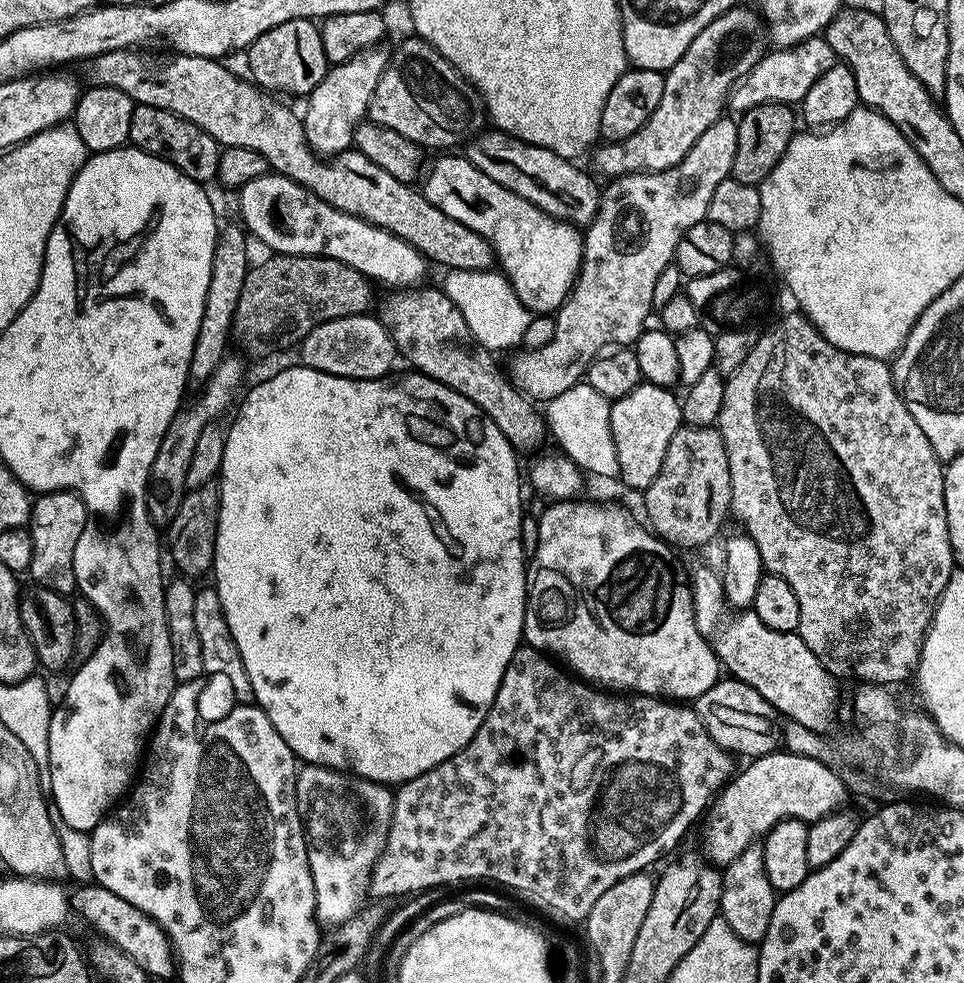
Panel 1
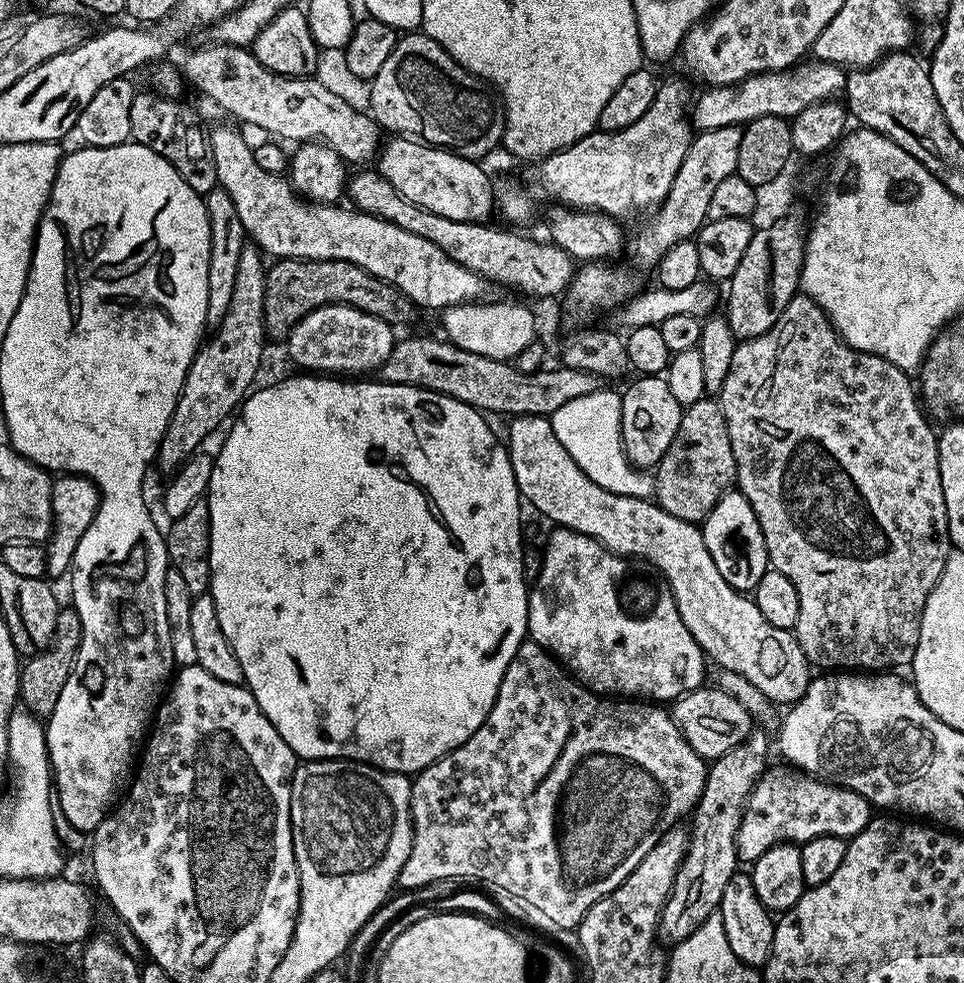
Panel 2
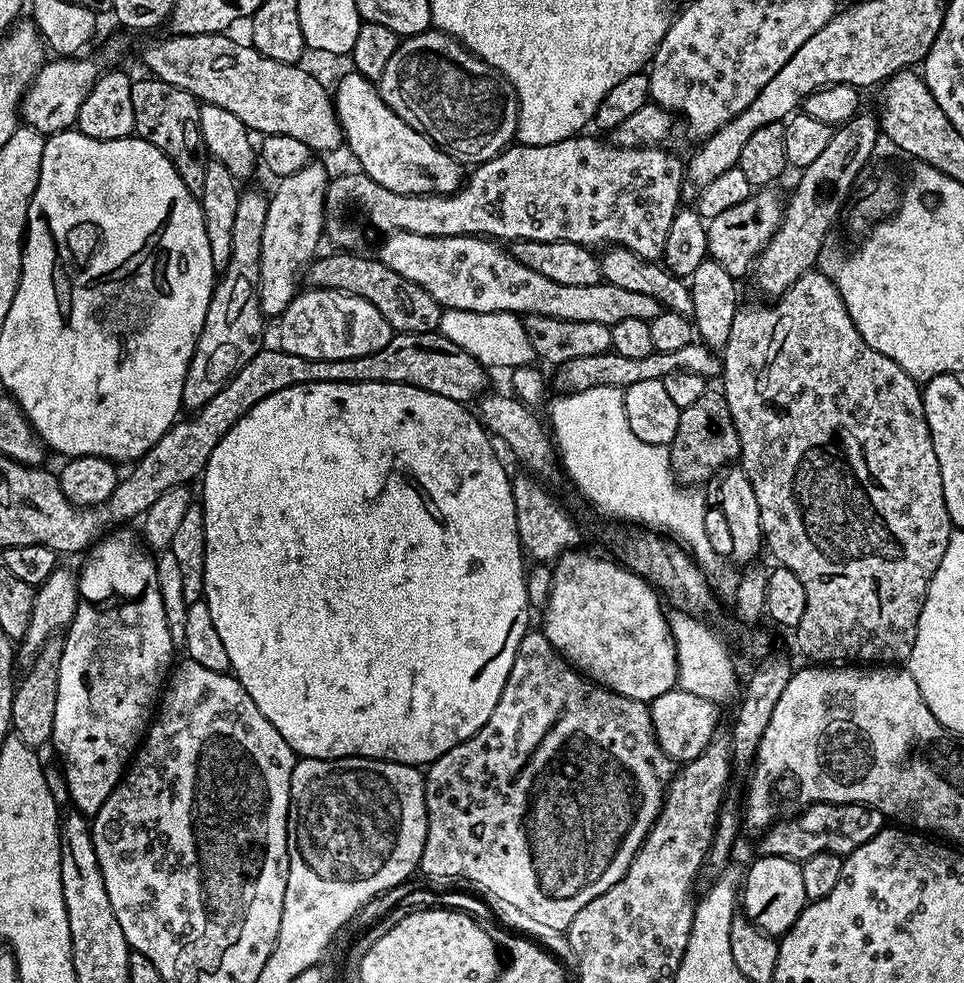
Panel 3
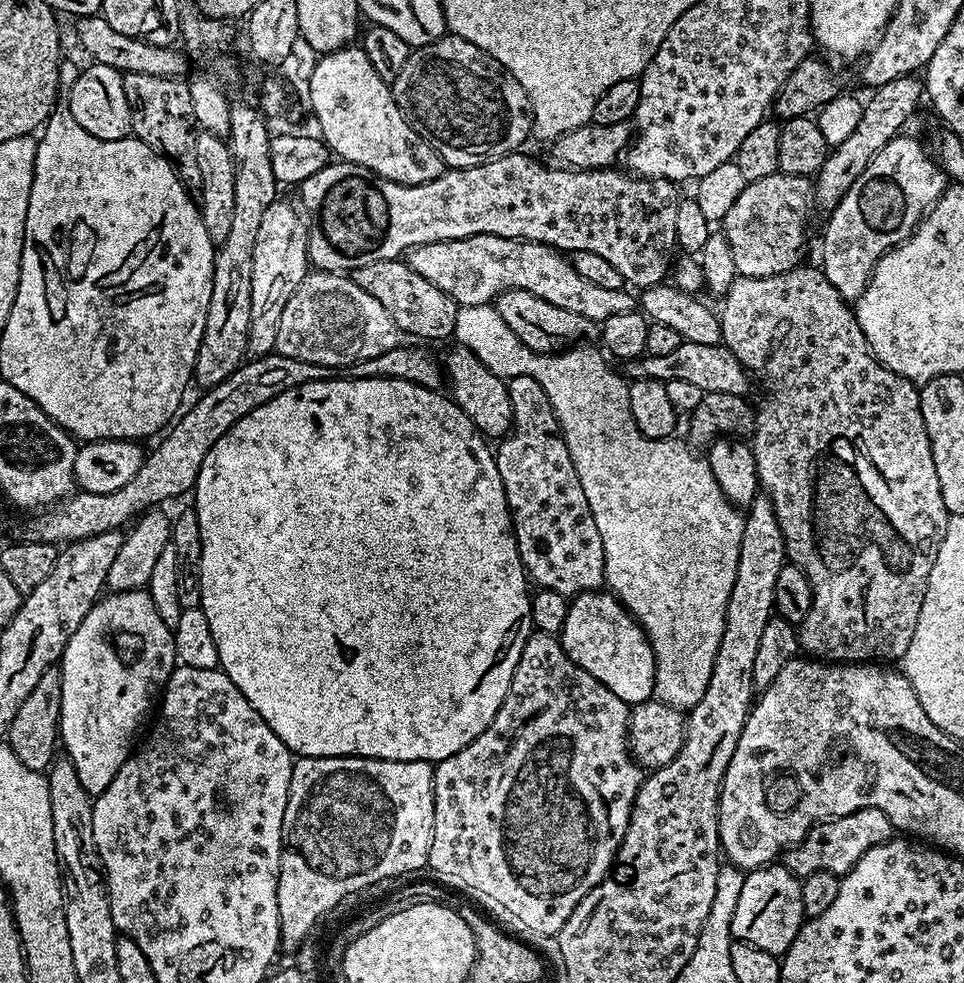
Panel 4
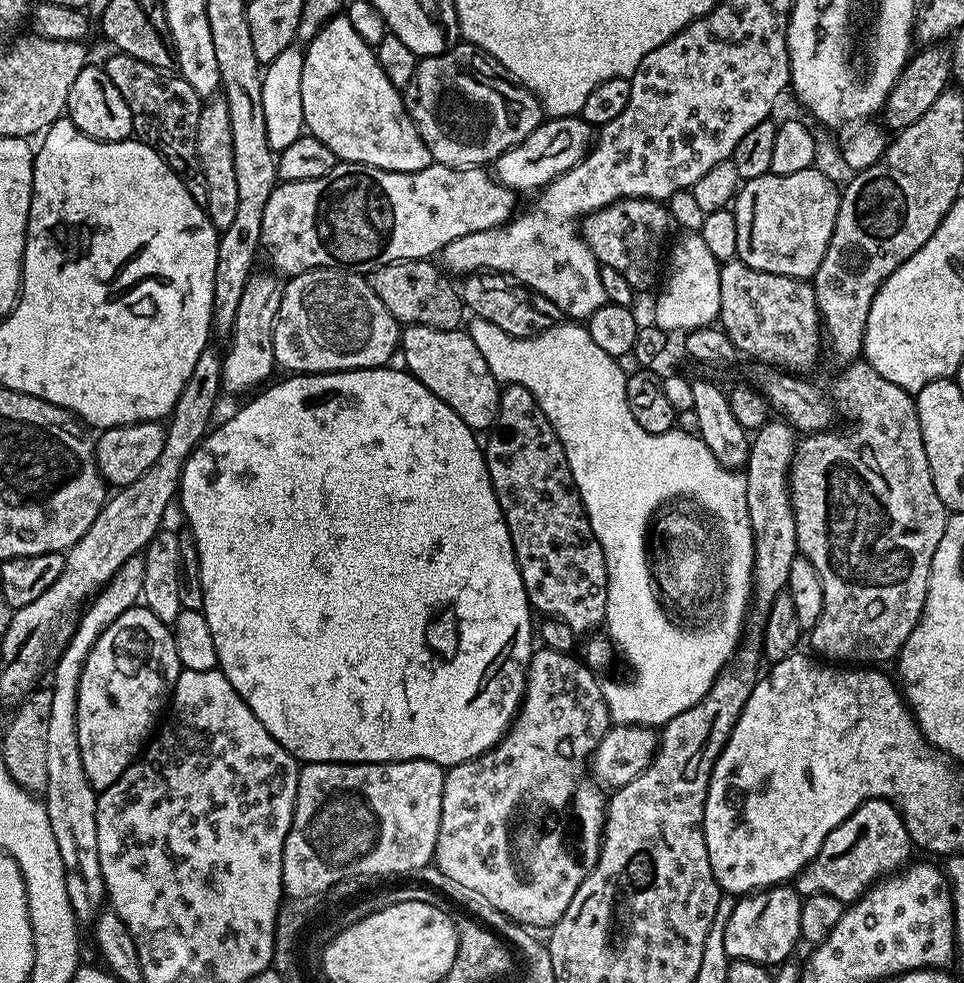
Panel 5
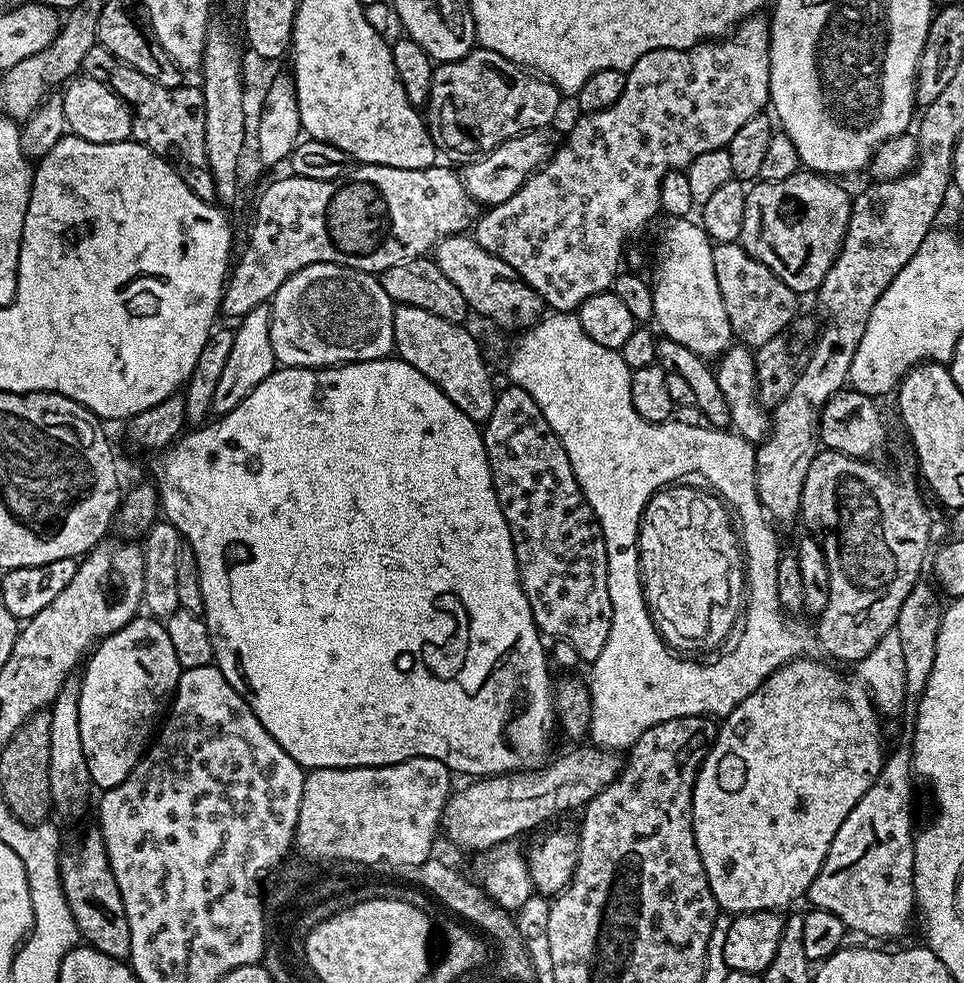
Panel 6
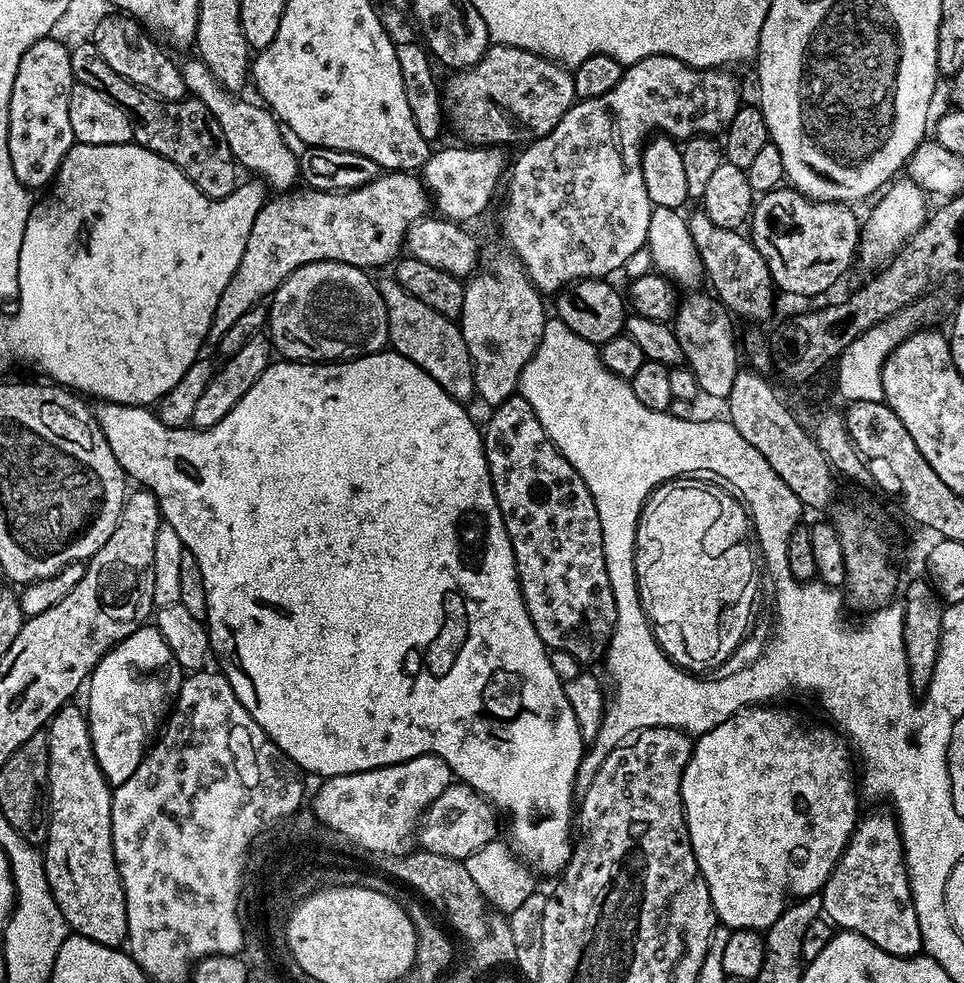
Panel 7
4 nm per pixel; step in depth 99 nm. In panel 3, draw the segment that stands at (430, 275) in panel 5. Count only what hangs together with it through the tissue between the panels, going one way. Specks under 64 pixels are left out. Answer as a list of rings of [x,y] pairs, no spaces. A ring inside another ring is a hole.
[[[343,250],[329,253],[329,256],[317,255],[307,269],[306,280],[311,287],[338,290],[366,298],[366,302],[370,302],[370,306],[374,306],[374,310],[378,310],[396,332],[434,332],[439,329],[440,303],[430,298],[422,286],[410,282],[410,278],[402,278],[402,274],[390,270],[390,266],[383,264],[375,255],[364,256],[368,254]]]

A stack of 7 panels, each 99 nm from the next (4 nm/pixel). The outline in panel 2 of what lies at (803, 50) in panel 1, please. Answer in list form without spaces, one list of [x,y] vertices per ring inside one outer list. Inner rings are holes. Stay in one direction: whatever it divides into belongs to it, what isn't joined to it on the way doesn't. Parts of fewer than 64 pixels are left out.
[[[813,59],[812,64],[800,62],[783,72],[764,72],[762,75],[754,75],[743,81],[743,83],[731,88],[730,86],[717,88],[711,87],[704,90],[697,102],[693,103],[690,110],[690,123],[695,131],[708,131],[710,129],[721,129],[722,126],[737,125],[743,126],[750,121],[760,117],[778,116],[784,119],[791,119],[793,116],[802,114],[806,106],[814,106],[823,100],[831,100],[839,97],[844,90],[846,72],[839,64],[828,64],[825,60]]]

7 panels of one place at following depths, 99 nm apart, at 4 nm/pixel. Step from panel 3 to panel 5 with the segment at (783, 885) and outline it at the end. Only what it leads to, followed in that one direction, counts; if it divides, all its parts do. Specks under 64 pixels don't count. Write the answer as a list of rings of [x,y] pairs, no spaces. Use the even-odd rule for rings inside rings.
[[[795,887],[761,888],[737,899],[726,922],[724,945],[729,961],[745,960],[765,966],[779,966],[789,959],[800,938],[800,906],[802,897]]]

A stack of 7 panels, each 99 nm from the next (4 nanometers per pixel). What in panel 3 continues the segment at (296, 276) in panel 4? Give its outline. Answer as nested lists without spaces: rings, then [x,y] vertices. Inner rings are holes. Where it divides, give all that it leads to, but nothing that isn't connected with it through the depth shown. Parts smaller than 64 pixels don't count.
[[[309,162],[306,166],[302,166],[302,170],[297,170],[294,174],[289,176],[279,177],[275,181],[276,193],[271,193],[268,196],[268,209],[266,210],[266,226],[262,230],[262,258],[260,259],[260,270],[258,274],[260,286],[260,310],[268,318],[279,318],[284,313],[286,306],[290,306],[290,302],[298,294],[298,289],[302,284],[302,277],[305,275],[306,269],[313,263],[314,257],[317,255],[320,240],[322,244],[322,237],[324,236],[324,203],[326,202],[326,190],[328,189],[328,181],[330,179],[330,172],[327,172],[322,165],[316,164],[317,162]]]

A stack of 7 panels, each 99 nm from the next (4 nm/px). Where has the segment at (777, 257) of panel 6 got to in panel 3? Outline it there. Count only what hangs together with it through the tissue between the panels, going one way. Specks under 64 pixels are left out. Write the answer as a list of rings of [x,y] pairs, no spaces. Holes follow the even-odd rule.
[[[760,190],[746,202],[738,202],[731,210],[718,214],[718,218],[707,221],[708,254],[711,260],[718,262],[726,274],[737,278],[753,271],[760,252],[770,242],[770,238],[778,230],[782,215],[782,200],[772,190]]]

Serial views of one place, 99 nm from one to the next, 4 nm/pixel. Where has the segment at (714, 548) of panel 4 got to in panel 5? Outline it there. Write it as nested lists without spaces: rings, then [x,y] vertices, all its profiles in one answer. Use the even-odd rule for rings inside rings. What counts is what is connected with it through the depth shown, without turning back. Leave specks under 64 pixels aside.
[[[472,318],[467,321],[466,331],[470,334],[470,338],[474,338],[474,346],[478,346],[478,351],[482,353],[482,358],[486,358],[486,366],[490,366],[490,374],[494,374],[494,378],[500,381],[501,385],[517,384],[518,386],[526,386],[526,390],[530,390],[530,394],[534,394],[538,406],[542,406],[542,414],[546,414],[546,418],[550,418],[550,426],[554,426],[554,430],[562,442],[562,450],[566,450],[566,462],[570,462],[570,474],[574,478],[576,489],[582,498],[586,514],[590,518],[590,526],[602,546],[602,554],[606,558],[606,574],[608,575],[606,614],[604,615],[604,624],[606,629],[608,628],[606,636],[607,639],[612,641],[615,651],[619,655],[620,652],[624,655],[624,660],[628,663],[629,670],[632,671],[632,680],[607,681],[605,679],[603,681],[602,687],[611,723],[616,726],[619,724],[663,726],[666,722],[670,722],[670,718],[682,714],[682,710],[690,710],[690,706],[694,706],[708,693],[712,684],[702,682],[704,672],[713,672],[715,676],[719,676],[725,664],[732,659],[742,638],[742,629],[745,627],[746,617],[750,611],[752,571],[754,570],[754,532],[750,530],[750,513],[746,511],[746,482],[744,481],[744,473],[734,468],[722,466],[722,462],[718,462],[718,458],[714,458],[710,446],[706,446],[706,442],[702,442],[699,435],[693,434],[691,431],[688,433],[680,432],[681,430],[673,430],[671,432],[663,432],[662,434],[650,434],[646,430],[642,430],[642,426],[638,426],[638,422],[634,422],[634,414],[630,414],[630,406],[626,402],[626,382],[628,381],[628,376],[626,371],[624,372],[623,366],[620,365],[623,363],[617,357],[606,354],[606,350],[602,350],[602,346],[598,346],[598,342],[594,342],[594,338],[590,338],[587,327],[583,323],[561,322],[553,324],[552,327],[538,333],[537,336],[511,336],[506,334],[506,330],[498,330],[498,326],[494,326],[494,322]],[[670,488],[679,488],[688,492],[689,495],[703,500],[704,504],[707,504],[708,508],[719,517],[719,539],[722,541],[722,547],[725,552],[723,561],[728,568],[728,597],[724,599],[724,604],[722,605],[724,607],[724,620],[712,624],[712,628],[704,628],[704,632],[679,632],[672,629],[672,624],[668,624],[668,620],[664,620],[664,615],[660,613],[660,608],[656,608],[656,600],[652,598],[654,595],[653,574],[650,561],[644,555],[643,547],[644,520],[650,520],[651,512],[656,509],[657,503],[664,500],[668,495]]]

